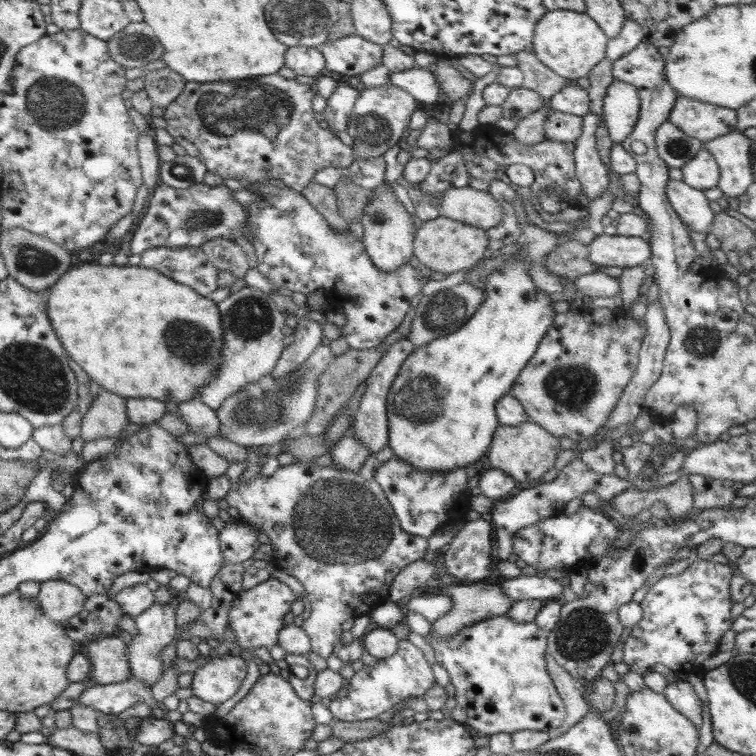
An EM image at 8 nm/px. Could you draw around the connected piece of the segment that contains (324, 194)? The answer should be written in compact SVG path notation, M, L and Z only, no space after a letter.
M316 182L308 183L300 194L310 202L312 206L322 214L322 218L335 230L348 229L347 221L338 212L336 195L333 189Z

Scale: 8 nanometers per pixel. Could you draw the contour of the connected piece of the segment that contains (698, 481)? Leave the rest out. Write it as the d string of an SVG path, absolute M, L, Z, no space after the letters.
M684 474L692 485L693 504L696 509L712 509L729 507L737 497L734 488L722 485L722 480L716 480L702 474Z

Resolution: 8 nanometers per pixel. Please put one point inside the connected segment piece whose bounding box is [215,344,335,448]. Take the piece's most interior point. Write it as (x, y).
(265, 412)

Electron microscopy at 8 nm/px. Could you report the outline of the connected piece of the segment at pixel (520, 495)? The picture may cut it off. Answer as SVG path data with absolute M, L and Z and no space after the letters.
M574 459L558 471L557 477L550 482L539 483L535 487L522 488L511 498L504 499L504 502L496 504L491 508L492 525L496 532L496 542L498 542L498 558L500 561L507 560L512 554L512 546L514 546L514 534L525 526L532 525L536 521L548 517L554 517L565 513L567 502L571 500L581 499L587 492L594 492L602 502L611 504L617 495L622 494L628 487L633 486L628 479L622 479L610 474L598 474L594 470L590 470L582 459Z

